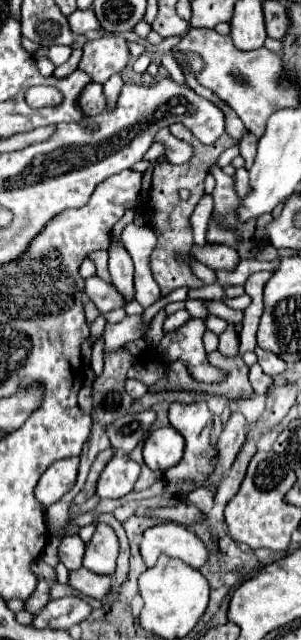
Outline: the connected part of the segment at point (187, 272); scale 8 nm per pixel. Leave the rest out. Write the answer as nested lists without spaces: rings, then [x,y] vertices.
[[[182,123],[170,125],[169,130],[177,139],[183,139],[195,147],[195,157],[183,165],[161,163],[153,169],[153,193],[151,193],[151,201],[149,201],[147,225],[149,227],[153,225],[153,231],[157,233],[157,239],[159,239],[155,251],[151,255],[151,271],[153,271],[155,281],[161,287],[163,297],[179,287],[187,287],[187,289],[201,289],[203,287],[203,283],[197,281],[197,277],[193,277],[189,265],[179,263],[175,259],[175,253],[189,255],[189,249],[193,245],[193,233],[191,233],[193,229],[191,229],[189,217],[191,217],[195,205],[199,203],[199,199],[203,197],[203,179],[209,171],[209,165],[215,163],[227,147],[237,143],[227,133],[224,133],[213,145],[201,145],[201,141],[197,141],[197,137],[193,137],[193,133],[189,133],[189,129]]]

